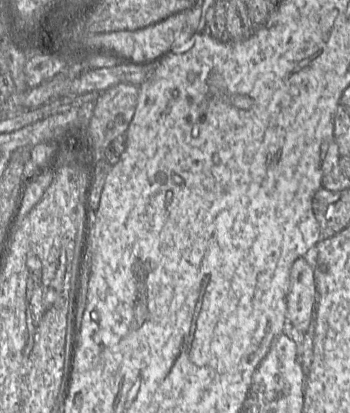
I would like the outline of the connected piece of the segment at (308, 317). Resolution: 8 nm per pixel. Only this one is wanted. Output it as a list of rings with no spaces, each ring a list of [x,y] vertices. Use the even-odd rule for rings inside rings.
[[[302,256],[296,259],[291,268],[286,319],[304,333],[314,320],[316,305],[314,266]]]

